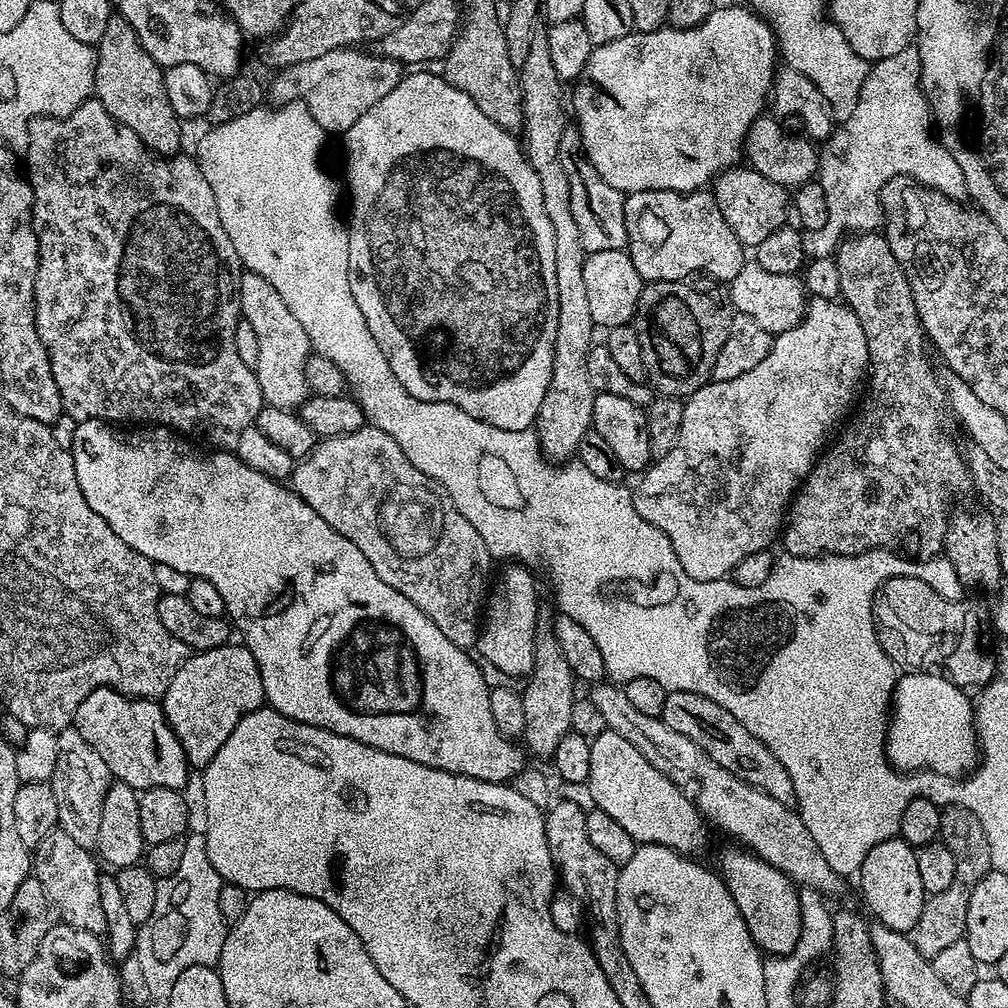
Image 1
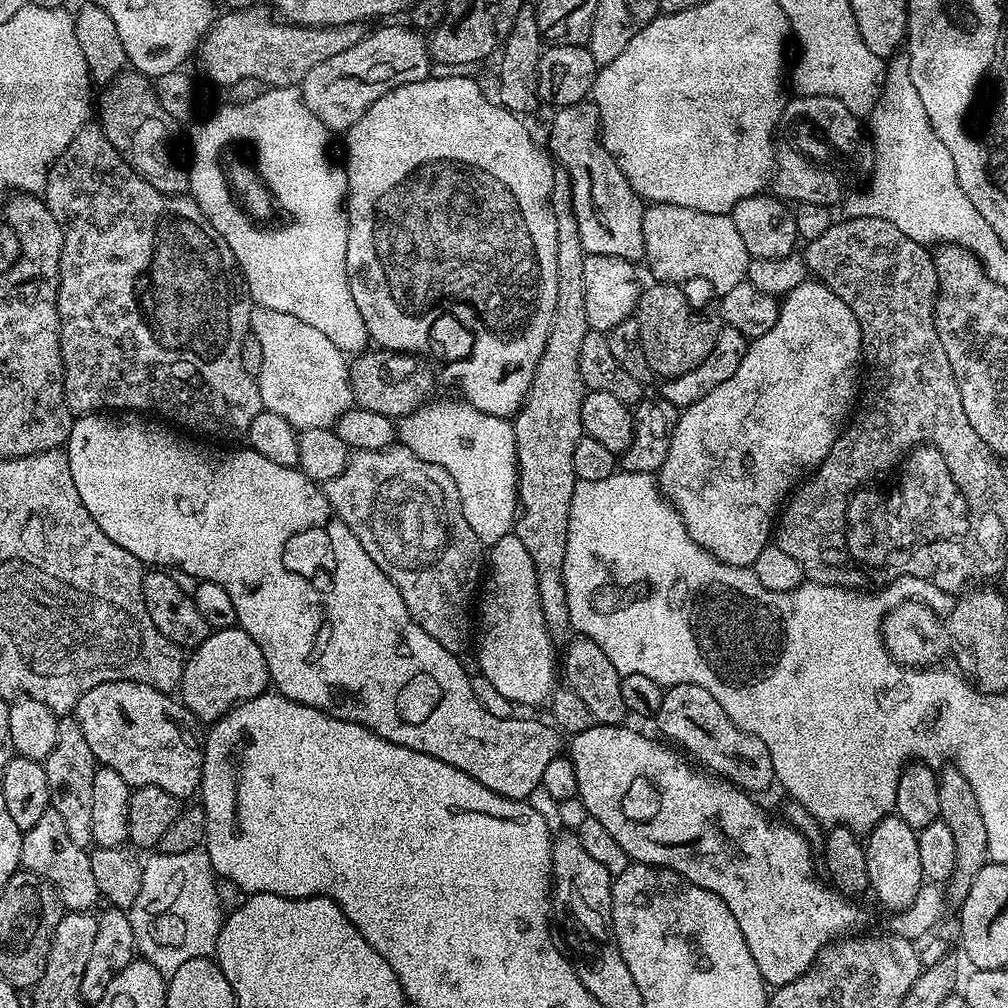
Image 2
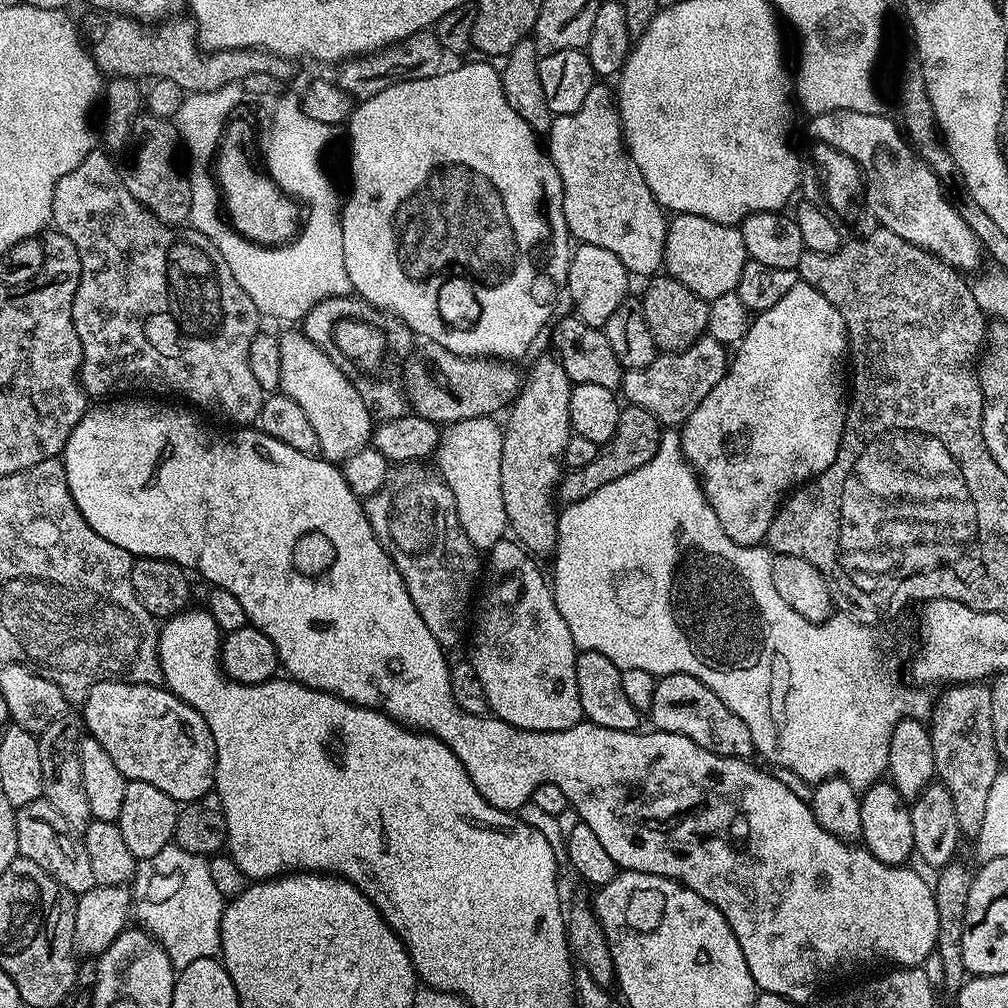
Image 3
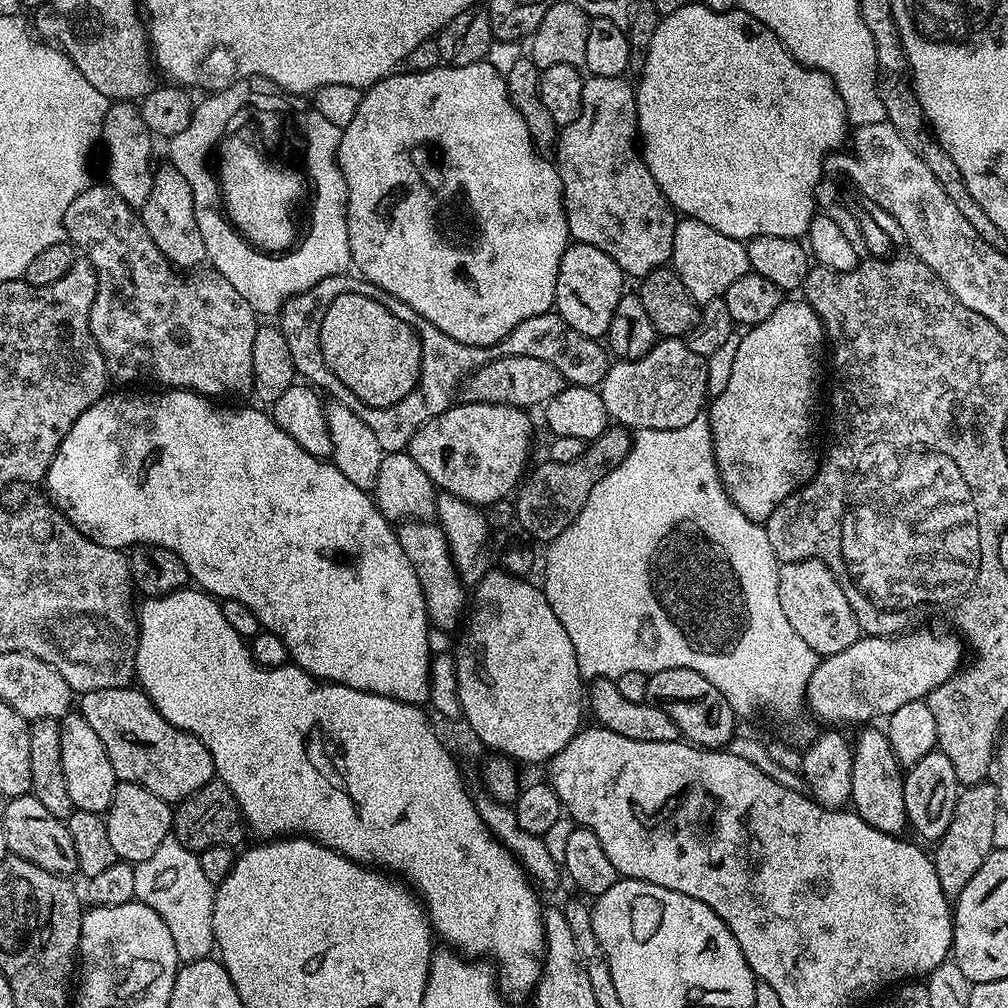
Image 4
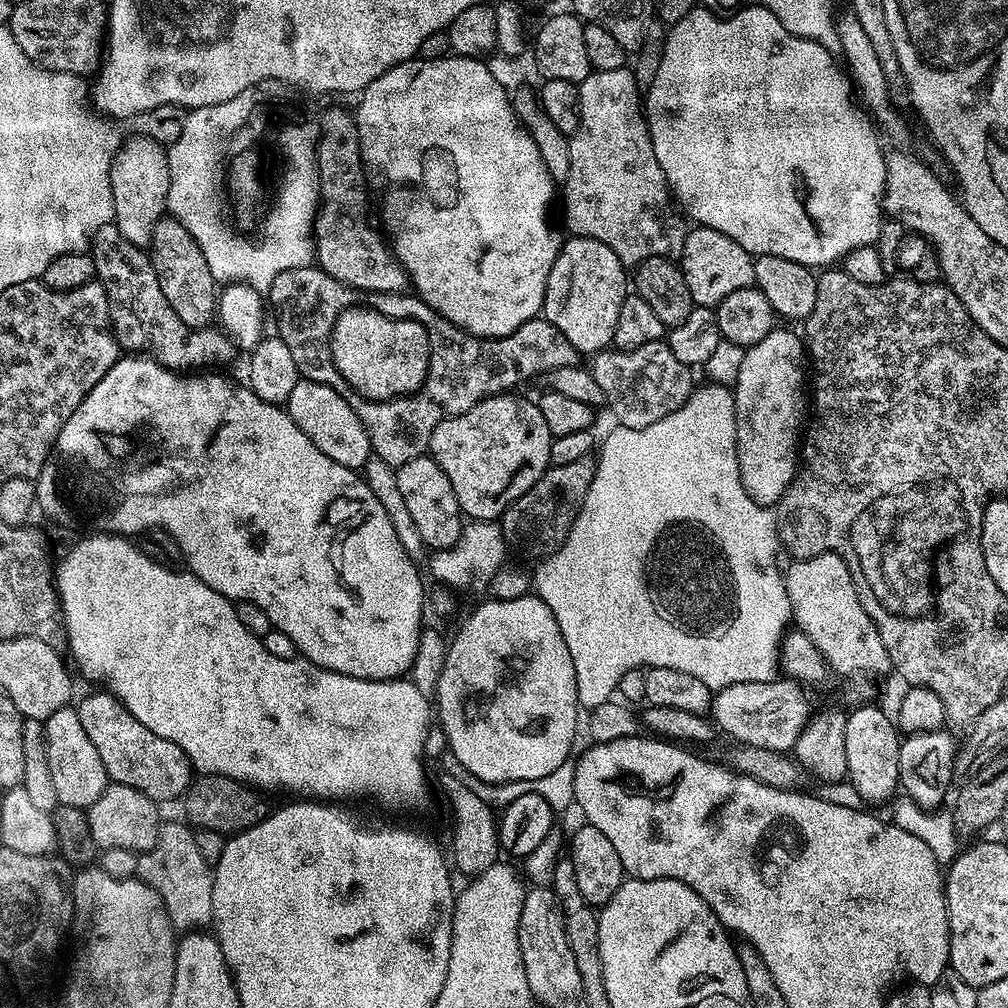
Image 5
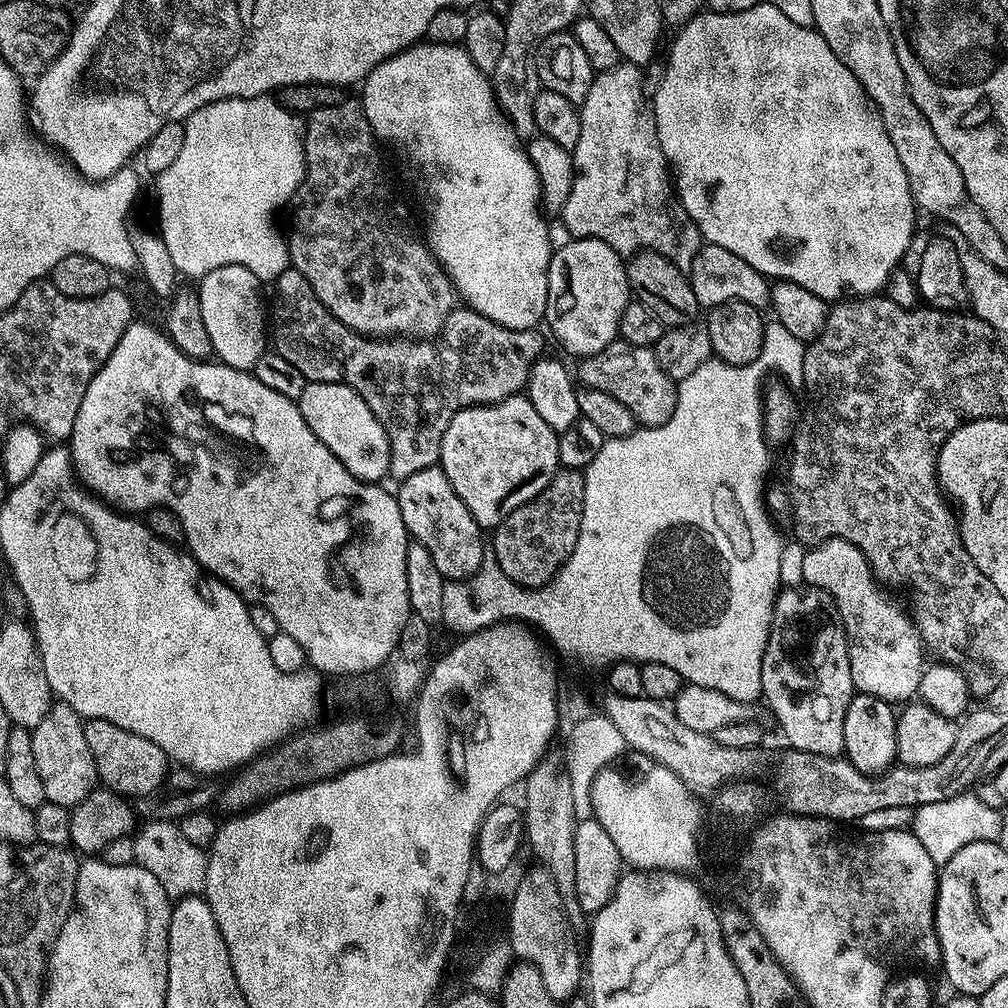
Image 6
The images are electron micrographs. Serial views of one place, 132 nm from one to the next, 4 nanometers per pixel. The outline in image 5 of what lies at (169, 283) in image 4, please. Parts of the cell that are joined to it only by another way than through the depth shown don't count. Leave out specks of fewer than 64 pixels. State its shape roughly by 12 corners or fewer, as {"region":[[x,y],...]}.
{"region":[[115,223],[90,255],[125,353],[183,373],[231,362],[212,326],[186,327],[151,255]]}

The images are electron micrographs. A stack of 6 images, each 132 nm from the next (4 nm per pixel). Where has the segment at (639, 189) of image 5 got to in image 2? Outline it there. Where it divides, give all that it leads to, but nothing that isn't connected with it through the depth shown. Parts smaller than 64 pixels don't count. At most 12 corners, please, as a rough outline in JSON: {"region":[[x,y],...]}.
{"region":[[591,99],[555,109],[589,256],[644,260],[645,201],[600,138]]}

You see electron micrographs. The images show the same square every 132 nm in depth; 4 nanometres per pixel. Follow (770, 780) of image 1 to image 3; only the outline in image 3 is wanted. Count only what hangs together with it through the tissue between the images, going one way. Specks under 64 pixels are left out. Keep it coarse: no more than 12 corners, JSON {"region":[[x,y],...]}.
{"region":[[690,674],[657,679],[655,731],[719,756],[756,752],[738,714]]}

